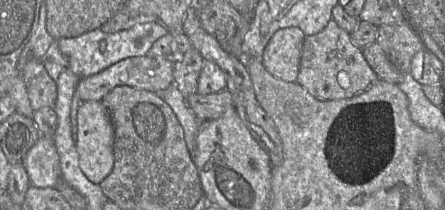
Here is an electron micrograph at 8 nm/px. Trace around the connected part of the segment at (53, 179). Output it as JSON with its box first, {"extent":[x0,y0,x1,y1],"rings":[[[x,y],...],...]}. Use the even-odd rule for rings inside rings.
{"extent":[23,135,61,187],"rings":[[[40,135],[23,159],[30,184],[36,187],[56,187],[61,179],[59,156],[53,137]]]}

